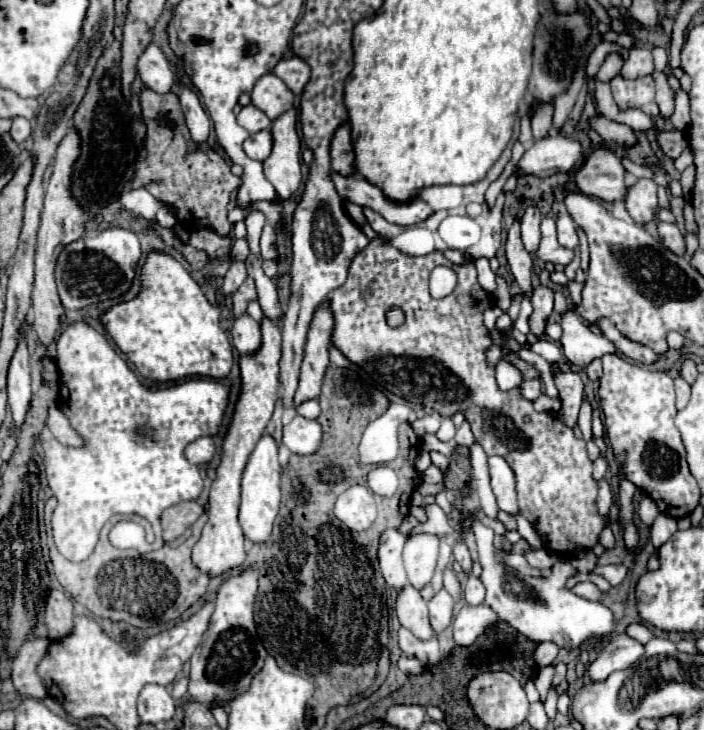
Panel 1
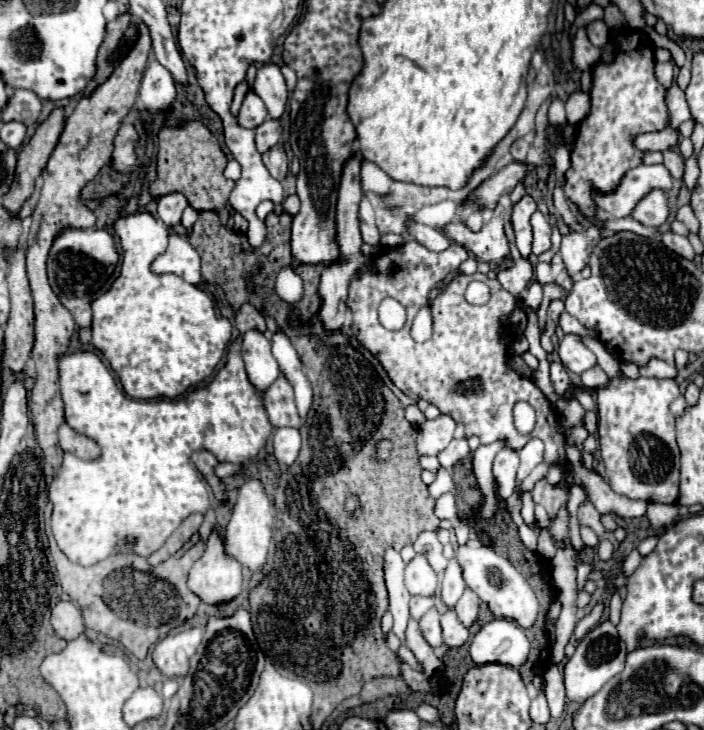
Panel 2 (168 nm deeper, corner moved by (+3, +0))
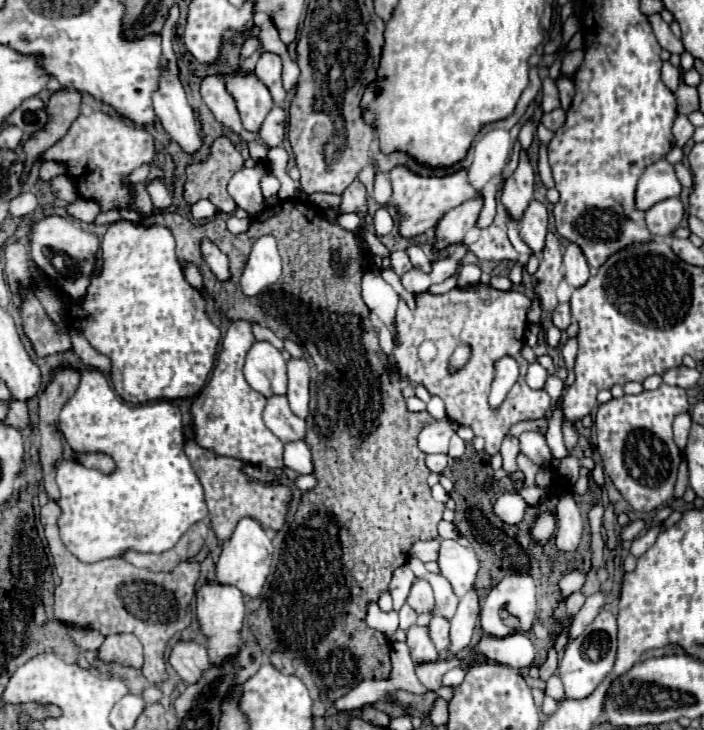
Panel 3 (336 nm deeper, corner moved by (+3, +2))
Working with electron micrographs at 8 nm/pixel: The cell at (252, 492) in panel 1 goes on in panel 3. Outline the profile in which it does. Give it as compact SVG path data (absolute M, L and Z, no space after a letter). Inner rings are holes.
M242 518L234 528L232 536L222 546L222 554L216 562L216 580L222 584L234 584L250 598L256 598L261 594L266 576L270 572L272 552L274 552L274 546L268 530L254 518Z

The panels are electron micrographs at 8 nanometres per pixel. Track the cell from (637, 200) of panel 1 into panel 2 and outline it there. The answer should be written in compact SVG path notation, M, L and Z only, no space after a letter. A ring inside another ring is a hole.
M652 190L632 212L632 218L644 226L662 226L670 216L668 198L662 190Z

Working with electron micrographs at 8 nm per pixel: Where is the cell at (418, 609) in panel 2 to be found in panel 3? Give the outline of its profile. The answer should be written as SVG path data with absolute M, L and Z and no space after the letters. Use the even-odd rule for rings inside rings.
M404 604L400 610L400 628L408 630L412 624L416 624L416 618L418 618L418 614L408 604Z

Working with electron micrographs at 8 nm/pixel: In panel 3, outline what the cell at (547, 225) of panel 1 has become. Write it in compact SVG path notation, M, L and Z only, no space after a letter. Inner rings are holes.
M532 200L528 210L524 212L522 226L520 226L520 238L534 250L544 250L544 240L548 233L549 212L544 204Z

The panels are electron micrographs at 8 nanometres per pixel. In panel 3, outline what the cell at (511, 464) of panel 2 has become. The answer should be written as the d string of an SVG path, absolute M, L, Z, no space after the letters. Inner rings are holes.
M506 436L504 442L502 442L502 448L500 448L500 454L502 454L502 468L504 472L512 474L518 470L518 464L516 464L516 456L518 456L520 448L518 448L518 438L512 438L512 436Z

